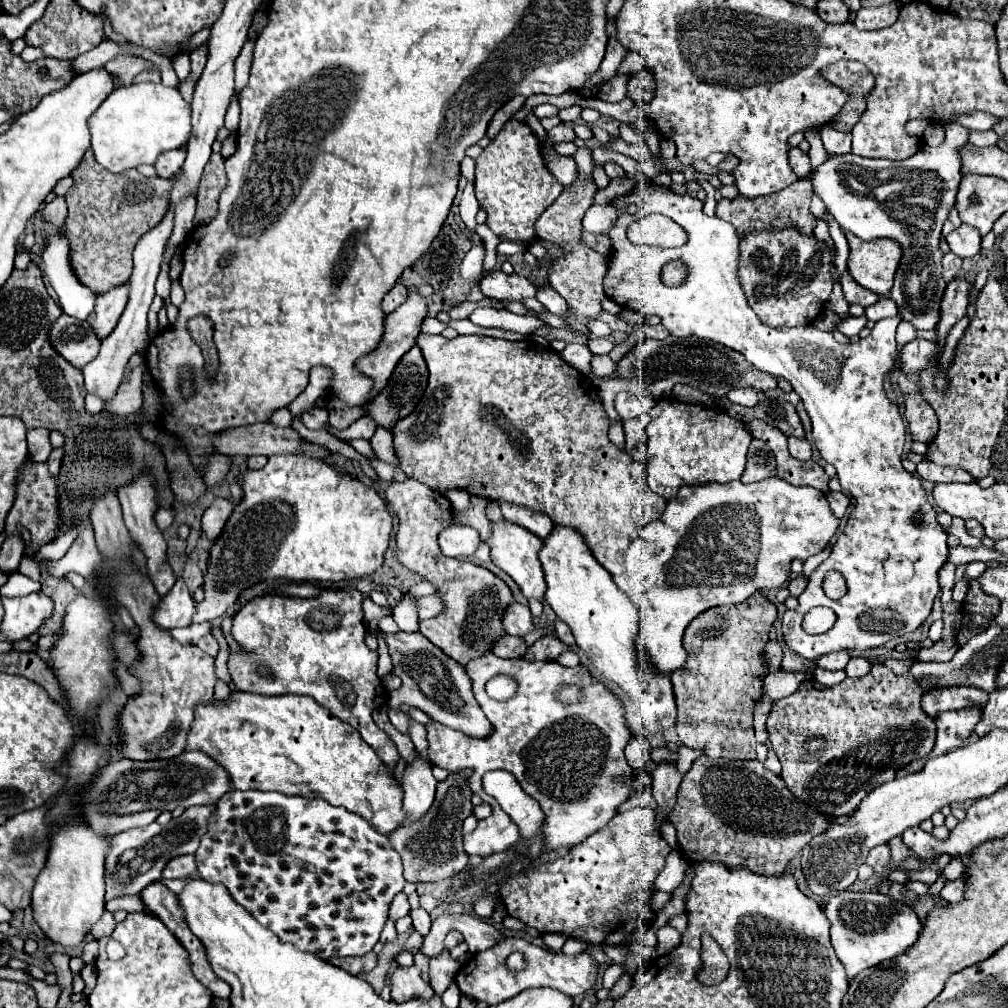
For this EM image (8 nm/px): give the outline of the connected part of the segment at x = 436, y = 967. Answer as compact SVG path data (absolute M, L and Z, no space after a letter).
M442 950L436 958L430 958L430 986L438 996L442 996L442 992L452 984L458 970L460 966L450 958L450 950Z

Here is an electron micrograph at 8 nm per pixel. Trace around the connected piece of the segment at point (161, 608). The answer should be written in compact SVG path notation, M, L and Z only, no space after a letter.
M182 578L176 580L176 584L172 586L172 590L160 598L160 602L154 608L154 624L164 628L164 630L172 630L172 628L182 628L182 626L190 626L190 618L194 614L196 606L194 600L184 584Z

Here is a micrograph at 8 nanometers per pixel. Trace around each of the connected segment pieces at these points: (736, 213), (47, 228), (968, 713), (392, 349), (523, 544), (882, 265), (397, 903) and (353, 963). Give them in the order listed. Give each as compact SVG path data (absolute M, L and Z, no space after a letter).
M800 178L794 184L790 184L788 188L774 192L774 194L768 194L768 196L760 196L760 198L738 196L738 198L732 198L732 200L722 198L716 206L716 216L722 218L724 222L734 224L738 238L744 238L746 234L750 234L754 230L760 232L760 230L766 230L766 228L776 228L776 230L796 228L804 236L814 236L816 220L810 214L810 198L812 198L810 184L806 184L806 180Z
M42 222L42 232L46 238L46 248L42 252L42 270L56 290L62 310L72 318L86 320L86 316L94 310L96 294L80 284L74 276L74 270L70 268L66 230L62 226L58 228Z
M978 706L954 710L954 712L940 712L936 716L938 738L936 738L934 750L930 752L930 758L942 756L954 748L964 746L966 738L974 730L974 724L980 720L980 716L982 716L982 710Z
M410 288L410 296L408 296L406 304L402 304L398 310L394 310L392 314L388 314L388 316L384 318L384 334L382 334L380 344L378 344L376 350L372 350L370 354L358 358L356 364L354 364L354 368L356 368L362 376L368 376L370 380L374 380L374 388L372 388L370 398L368 398L366 404L370 404L370 400L374 400L374 398L378 396L378 392L386 386L386 382L388 382L388 378L390 378L394 366L396 366L398 360L402 358L402 354L406 354L406 352L416 344L416 338L420 336L420 324L422 324L424 318L426 318L426 302L424 302L424 298L422 298L414 288Z
M500 520L500 522L492 522L490 526L490 538L488 538L488 546L490 546L490 558L492 562L502 568L508 576L512 576L512 580L520 586L522 594L528 594L528 596L534 596L534 598L540 598L542 600L542 594L546 590L546 584L544 584L544 572L542 572L542 566L540 566L540 560L538 560L538 552L542 548L542 540L532 534L530 530L510 522L510 520Z
M846 234L846 238L850 246L848 272L852 272L852 278L878 296L888 294L902 258L902 246L896 240L864 242L854 234Z
M398 894L398 896L394 898L394 902L392 902L392 906L390 906L388 918L396 922L398 918L404 918L404 916L408 916L408 912L410 912L410 906L408 906L408 898L406 898L404 894Z
M368 952L364 956L350 956L350 958L330 958L330 964L346 970L348 974L360 974L366 970L372 970L376 966L376 954Z

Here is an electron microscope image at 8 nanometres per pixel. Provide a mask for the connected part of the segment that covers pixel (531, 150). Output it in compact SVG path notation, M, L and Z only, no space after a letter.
M508 120L490 146L476 158L476 198L488 212L486 226L496 236L512 242L530 242L536 236L534 222L560 196L562 184L548 172L540 150L540 140L524 122Z

